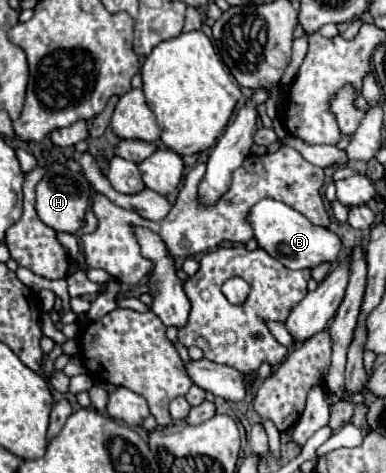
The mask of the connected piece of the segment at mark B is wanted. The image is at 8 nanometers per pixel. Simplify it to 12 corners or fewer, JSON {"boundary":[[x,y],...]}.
{"boundary":[[272,198],[250,208],[258,248],[294,270],[336,262],[340,238]]}

